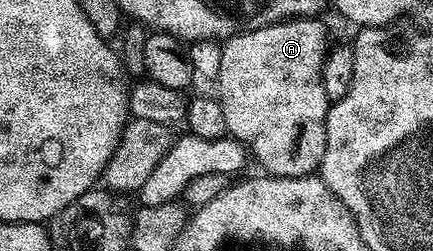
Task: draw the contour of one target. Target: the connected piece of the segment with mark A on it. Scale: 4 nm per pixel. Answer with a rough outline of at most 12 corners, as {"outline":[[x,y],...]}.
{"outline":[[321,18],[221,44],[229,138],[275,177],[322,166]]}

